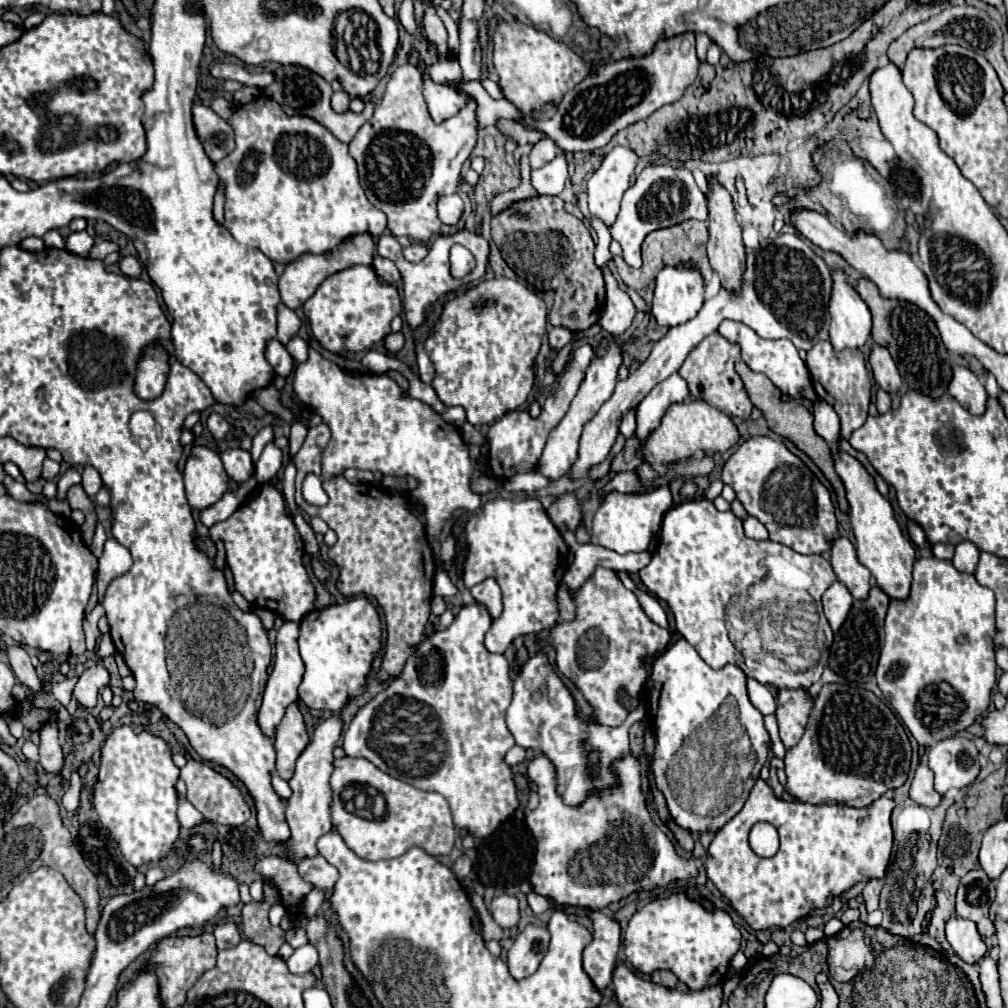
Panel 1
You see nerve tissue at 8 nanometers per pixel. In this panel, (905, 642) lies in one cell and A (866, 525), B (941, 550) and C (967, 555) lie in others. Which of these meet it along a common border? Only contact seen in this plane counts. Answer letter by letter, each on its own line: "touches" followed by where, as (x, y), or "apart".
A: touches (910, 585)
B: touches (941, 559)
C: touches (960, 570)

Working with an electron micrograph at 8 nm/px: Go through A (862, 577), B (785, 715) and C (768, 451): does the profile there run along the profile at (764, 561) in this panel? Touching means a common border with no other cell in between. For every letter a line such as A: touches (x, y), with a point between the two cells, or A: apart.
A: touches (832, 568)
B: touches (793, 688)
C: touches (794, 549)

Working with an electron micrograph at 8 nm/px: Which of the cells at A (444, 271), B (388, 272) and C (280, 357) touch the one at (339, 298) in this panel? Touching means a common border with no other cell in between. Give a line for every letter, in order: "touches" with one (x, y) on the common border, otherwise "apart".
A: touches (400, 300)
B: touches (380, 278)
C: apart

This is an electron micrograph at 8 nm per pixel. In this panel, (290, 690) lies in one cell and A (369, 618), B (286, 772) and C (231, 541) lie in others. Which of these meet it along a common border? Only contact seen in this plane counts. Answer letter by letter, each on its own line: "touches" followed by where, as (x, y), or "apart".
A: touches (302, 661)
B: touches (282, 717)
C: touches (290, 621)

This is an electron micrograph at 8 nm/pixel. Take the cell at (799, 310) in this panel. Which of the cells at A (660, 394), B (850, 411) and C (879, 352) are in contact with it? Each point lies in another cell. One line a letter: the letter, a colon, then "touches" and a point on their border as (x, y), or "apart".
A: touches (655, 385)
B: touches (817, 343)
C: apart

